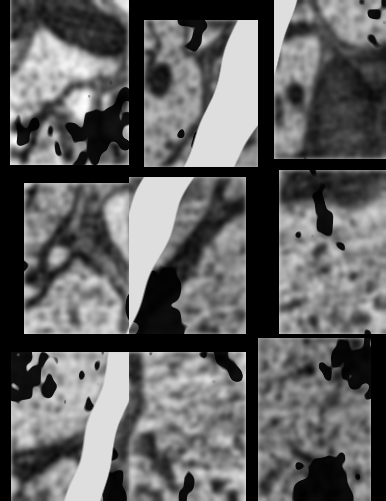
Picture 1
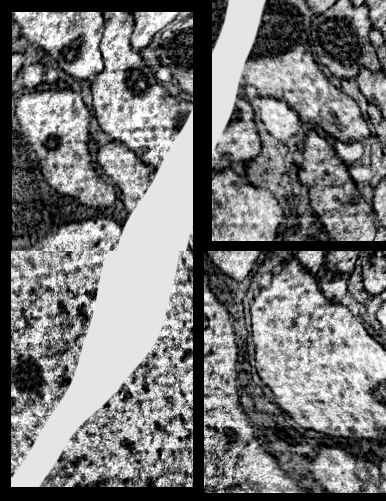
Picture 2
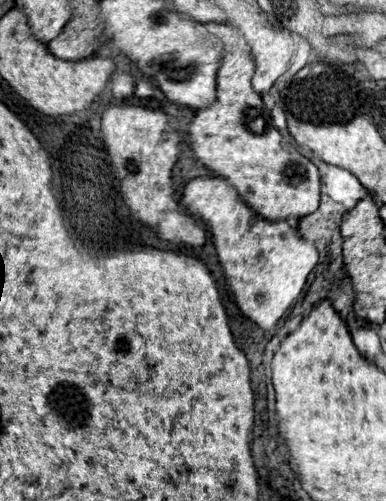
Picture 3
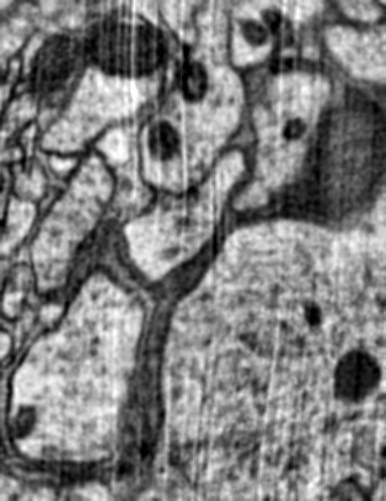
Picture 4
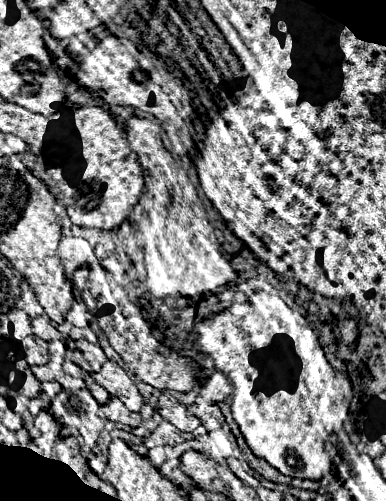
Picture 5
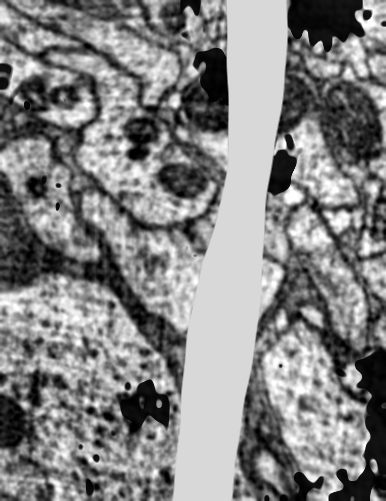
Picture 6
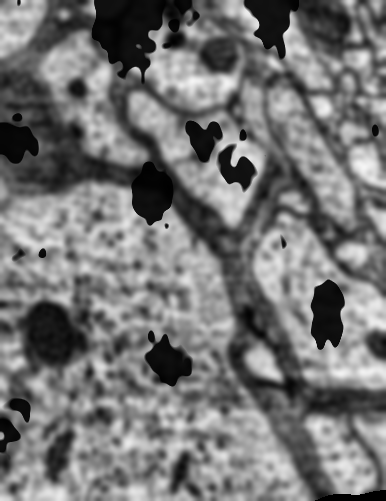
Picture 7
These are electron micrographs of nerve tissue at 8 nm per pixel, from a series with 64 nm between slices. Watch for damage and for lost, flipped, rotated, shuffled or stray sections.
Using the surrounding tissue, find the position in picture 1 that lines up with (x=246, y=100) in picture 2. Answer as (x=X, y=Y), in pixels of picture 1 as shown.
(x=103, y=92)

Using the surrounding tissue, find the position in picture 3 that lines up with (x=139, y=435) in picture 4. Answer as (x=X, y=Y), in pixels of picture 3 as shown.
(x=273, y=466)

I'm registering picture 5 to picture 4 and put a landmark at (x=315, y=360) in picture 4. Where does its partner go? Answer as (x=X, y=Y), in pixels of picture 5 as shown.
(x=365, y=142)

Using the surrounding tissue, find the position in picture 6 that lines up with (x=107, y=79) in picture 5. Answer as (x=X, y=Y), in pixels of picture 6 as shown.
(x=42, y=159)

